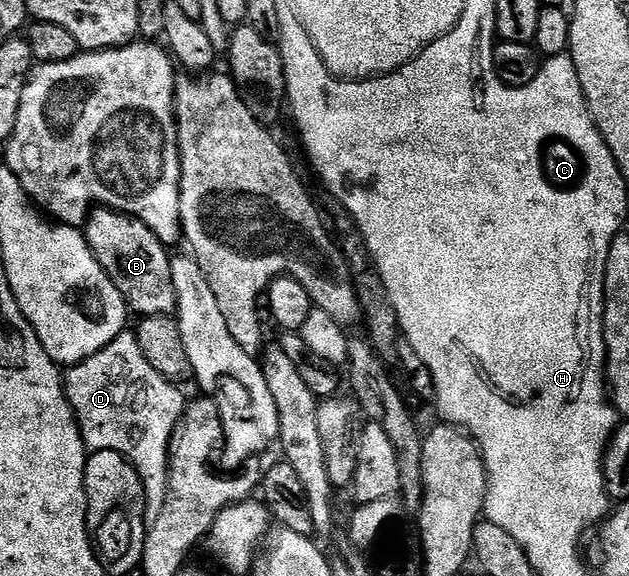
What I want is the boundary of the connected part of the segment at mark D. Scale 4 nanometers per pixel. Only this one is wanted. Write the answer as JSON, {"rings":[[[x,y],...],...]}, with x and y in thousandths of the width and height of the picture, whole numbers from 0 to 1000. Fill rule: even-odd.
{"rings":[[[197,571],[148,620],[111,632],[103,644],[103,670],[140,785],[192,786],[215,806],[231,849],[234,899],[246,901],[266,854],[266,776],[294,705],[286,674],[237,634],[208,571]]]}

